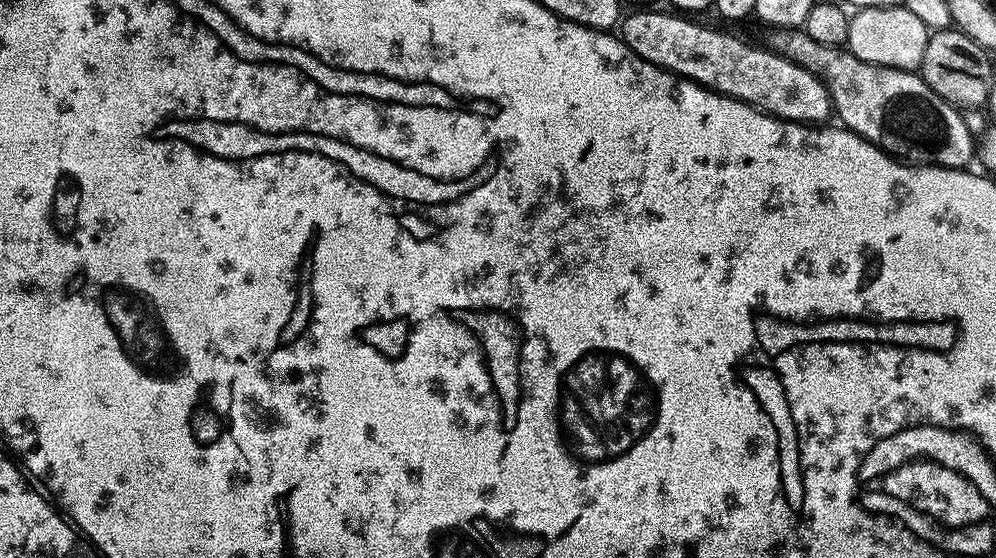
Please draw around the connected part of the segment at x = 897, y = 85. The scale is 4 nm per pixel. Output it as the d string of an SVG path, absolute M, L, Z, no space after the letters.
M777 28L773 36L776 37L773 38L771 47L777 54L793 60L824 81L835 115L840 115L839 123L849 132L857 132L863 140L880 145L882 151L909 166L967 169L971 165L968 163L973 163L974 137L970 130L966 130L961 109L952 107L938 94L934 94L934 90L930 90L930 86L926 86L926 82L916 72L903 72L862 62L862 58L854 58L854 54L844 48L831 48L822 46L822 42L814 42L810 34L798 28Z

